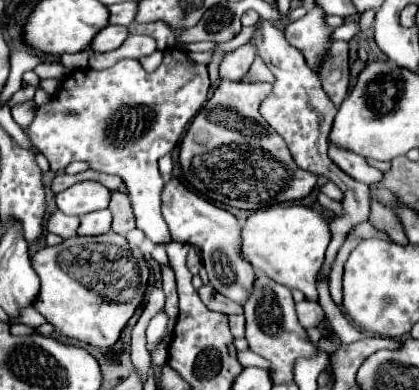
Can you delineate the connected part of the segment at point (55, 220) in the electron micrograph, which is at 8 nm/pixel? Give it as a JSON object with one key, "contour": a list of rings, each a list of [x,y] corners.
{"contour":[[[56,211],[56,213],[52,213],[48,217],[46,231],[48,233],[56,233],[56,235],[60,235],[60,237],[66,239],[66,237],[76,235],[76,225],[78,225],[78,217],[68,217],[68,215]]]}

